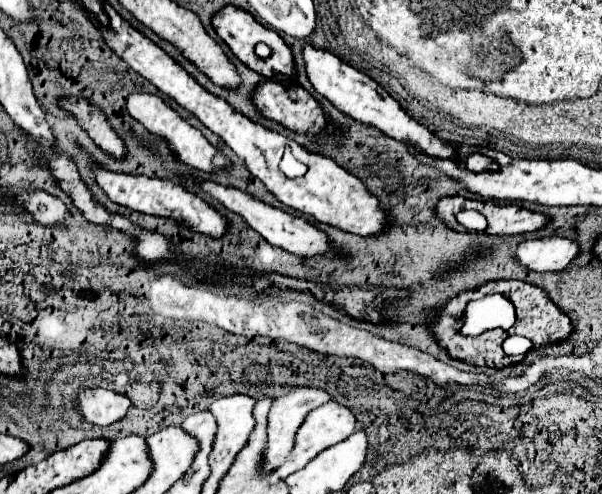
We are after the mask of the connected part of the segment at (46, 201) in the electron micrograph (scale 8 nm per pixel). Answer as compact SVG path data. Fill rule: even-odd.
M32 191L32 193L22 193L16 199L18 205L22 205L26 211L30 211L34 215L34 219L38 223L42 223L44 227L52 227L54 223L60 223L68 217L68 209L66 205L54 197L48 195L44 191Z

